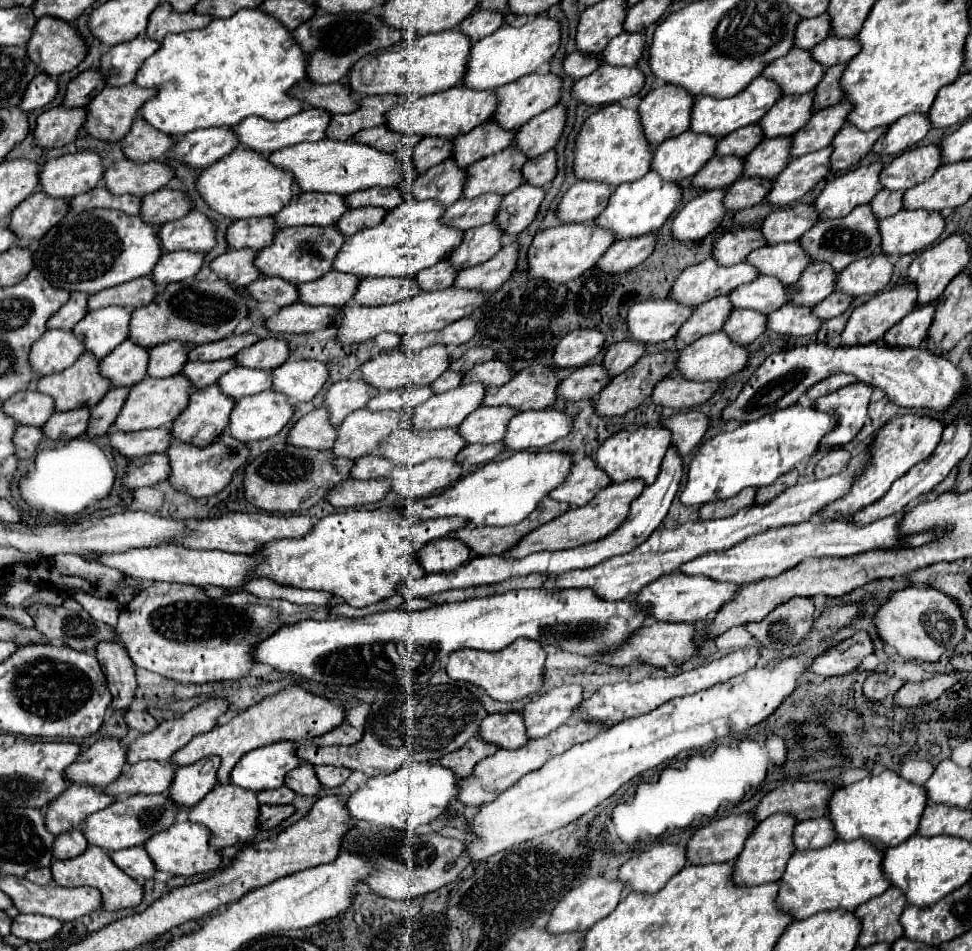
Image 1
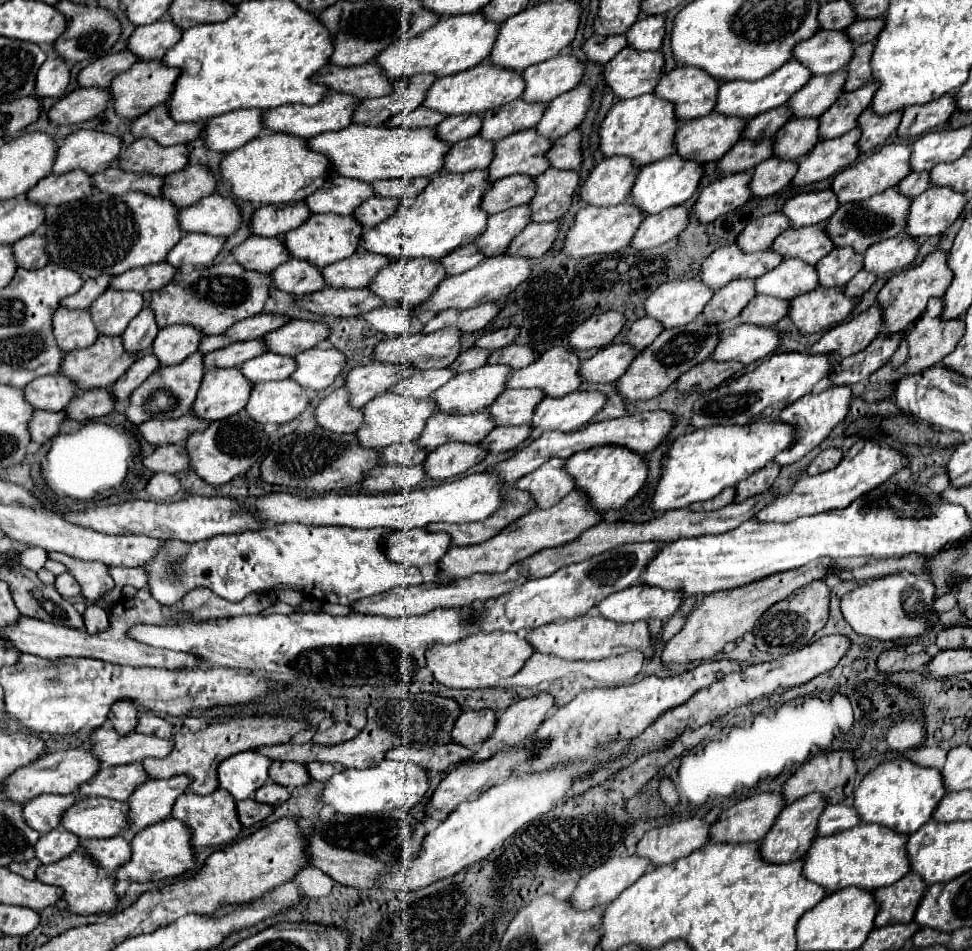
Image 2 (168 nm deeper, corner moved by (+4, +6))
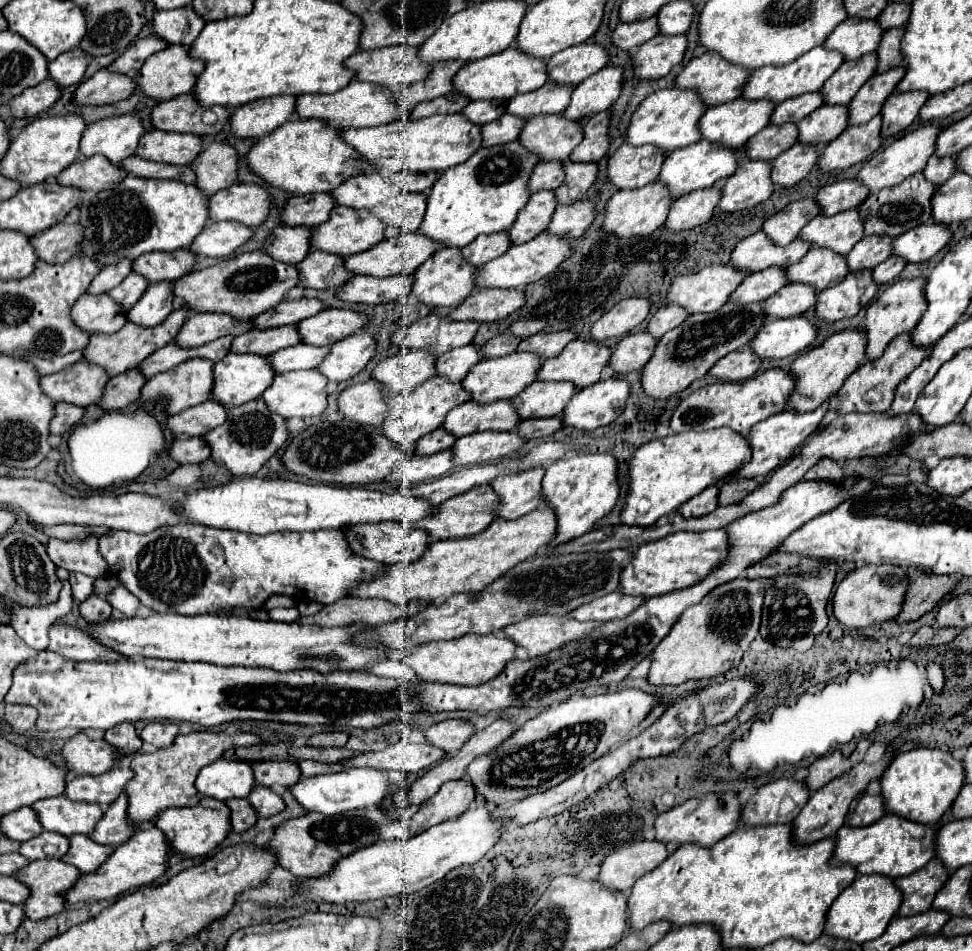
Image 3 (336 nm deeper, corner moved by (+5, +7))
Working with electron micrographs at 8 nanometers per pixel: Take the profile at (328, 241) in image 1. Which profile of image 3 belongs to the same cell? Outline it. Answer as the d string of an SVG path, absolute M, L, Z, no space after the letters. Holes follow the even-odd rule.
M335 207L331 211L331 219L319 227L313 227L313 247L321 251L329 251L341 257L349 257L361 251L367 251L385 239L385 223L377 219L369 209L351 209L351 207Z

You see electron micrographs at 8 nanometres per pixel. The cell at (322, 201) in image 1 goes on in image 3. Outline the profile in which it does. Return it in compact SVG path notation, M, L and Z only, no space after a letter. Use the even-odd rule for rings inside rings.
M379 173L373 175L359 175L345 183L341 183L333 197L339 205L353 207L353 209L373 209L377 203L383 203L391 195L395 195L395 185L385 181Z

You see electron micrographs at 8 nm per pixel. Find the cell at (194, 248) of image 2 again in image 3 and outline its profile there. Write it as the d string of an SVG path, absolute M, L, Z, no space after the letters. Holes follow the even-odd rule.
M237 221L207 223L207 227L195 237L191 251L205 257L229 257L237 247L253 237L253 229Z

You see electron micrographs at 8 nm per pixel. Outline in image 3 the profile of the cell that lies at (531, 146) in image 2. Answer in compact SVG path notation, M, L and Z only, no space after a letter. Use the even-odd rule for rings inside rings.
M539 115L525 123L519 141L543 161L565 161L581 143L581 123L557 115Z

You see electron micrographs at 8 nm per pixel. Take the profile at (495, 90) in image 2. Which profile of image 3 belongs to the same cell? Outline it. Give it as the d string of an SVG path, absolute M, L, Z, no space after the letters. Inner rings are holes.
M509 47L497 55L485 57L481 61L473 61L467 63L453 79L455 91L461 95L467 95L473 101L481 101L481 99L511 99L513 95L519 93L529 93L535 91L539 87L543 87L549 79L547 73L547 63L545 59L537 59L533 55L525 55L523 51L517 51L515 47Z

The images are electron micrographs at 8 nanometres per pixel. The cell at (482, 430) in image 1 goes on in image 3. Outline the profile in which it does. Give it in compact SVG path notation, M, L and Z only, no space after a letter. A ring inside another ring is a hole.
M535 381L517 397L513 397L513 405L519 411L521 419L533 417L553 417L561 415L565 403L577 393L579 387L569 381Z

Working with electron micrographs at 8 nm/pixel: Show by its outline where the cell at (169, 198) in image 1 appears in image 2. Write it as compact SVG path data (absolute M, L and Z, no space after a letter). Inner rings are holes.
M190 164L164 178L162 198L170 200L176 208L186 208L204 196L210 196L216 188L214 176L202 164Z

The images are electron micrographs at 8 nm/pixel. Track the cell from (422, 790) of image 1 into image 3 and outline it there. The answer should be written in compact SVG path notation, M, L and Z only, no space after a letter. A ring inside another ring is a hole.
M345 769L341 773L327 773L327 775L301 779L299 783L291 785L289 791L305 811L335 815L369 805L381 805L381 801L389 795L389 779L385 771L377 771L377 769Z

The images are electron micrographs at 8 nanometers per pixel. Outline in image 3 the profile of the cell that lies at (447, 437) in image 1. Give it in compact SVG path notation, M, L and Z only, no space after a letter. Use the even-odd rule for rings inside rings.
M497 401L497 403L463 403L449 411L443 429L451 431L453 435L471 435L479 431L515 431L521 417L517 415L511 401Z

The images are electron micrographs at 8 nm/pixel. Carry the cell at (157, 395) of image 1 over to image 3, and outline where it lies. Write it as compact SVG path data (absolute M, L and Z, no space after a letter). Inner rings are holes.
M189 359L165 373L151 377L141 391L141 401L151 401L151 403L165 401L167 415L177 415L189 407L195 407L211 399L211 389L213 389L213 361Z

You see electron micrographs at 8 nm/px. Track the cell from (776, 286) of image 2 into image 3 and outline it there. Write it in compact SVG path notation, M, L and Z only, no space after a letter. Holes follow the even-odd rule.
M815 247L811 249L799 263L787 267L787 275L791 283L805 283L817 287L817 291L825 287L833 287L849 273L847 259L841 253Z

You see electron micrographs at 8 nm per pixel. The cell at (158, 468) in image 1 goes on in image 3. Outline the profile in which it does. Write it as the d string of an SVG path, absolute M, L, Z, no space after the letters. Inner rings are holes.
M181 437L181 439L175 439L173 447L169 449L169 457L181 465L203 463L211 457L211 451L203 437Z

